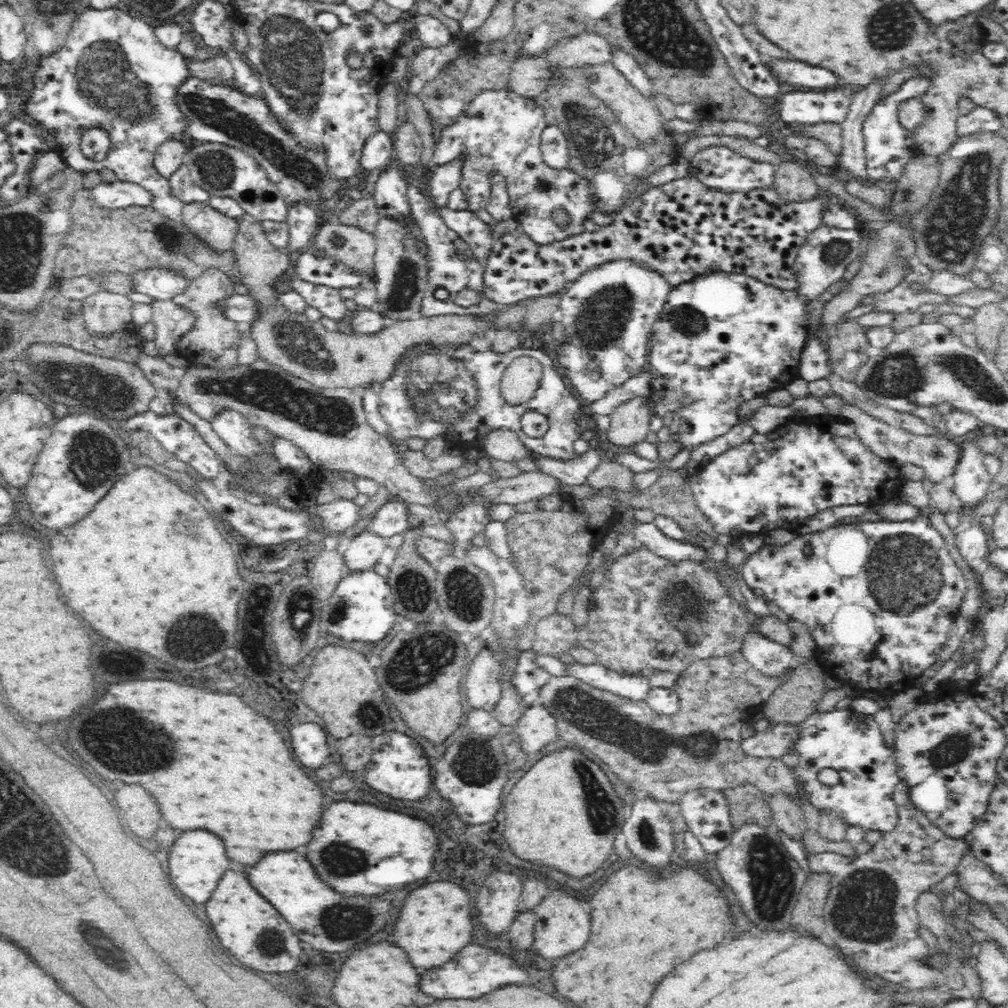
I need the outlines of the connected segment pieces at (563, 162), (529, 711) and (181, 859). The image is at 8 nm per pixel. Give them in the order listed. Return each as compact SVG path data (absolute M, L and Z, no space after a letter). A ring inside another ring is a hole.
M548 125L541 132L541 155L548 167L568 169L569 150L566 136L556 125Z
M541 701L527 707L517 720L516 727L520 745L526 752L538 752L542 746L559 738L556 717Z
M194 830L194 832L186 832L172 846L174 846L172 852L168 852L170 860L167 860L170 864L168 866L170 880L176 885L179 892L187 896L188 900L204 905L212 898L220 878L230 868L230 858L228 858L222 838L218 838L216 834L212 834L208 830Z

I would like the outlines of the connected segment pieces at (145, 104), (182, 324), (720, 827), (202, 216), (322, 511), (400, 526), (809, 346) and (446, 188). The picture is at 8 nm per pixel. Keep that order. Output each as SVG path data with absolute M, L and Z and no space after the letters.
M118 7L107 8L104 10L96 10L92 8L86 9L82 14L79 14L76 18L76 22L72 24L71 32L68 34L68 39L64 44L64 47L54 56L45 59L40 66L38 66L33 76L32 94L30 98L26 100L24 104L24 115L38 121L38 123L44 123L48 129L56 129L58 131L58 152L60 156L64 157L64 162L67 166L72 166L76 170L86 170L86 158L82 156L84 153L84 141L79 134L80 127L91 127L100 125L110 131L110 150L108 150L106 156L100 160L100 164L105 169L112 170L118 180L122 182L132 182L142 187L142 182L148 180L148 170L154 166L154 156L156 156L156 150L158 150L160 144L166 142L168 139L182 140L185 130L185 118L180 109L176 107L176 96L178 96L177 88L180 83L183 83L187 78L190 78L190 72L186 65L186 60L182 57L182 54L177 51L168 49L165 45L162 45L158 38L154 34L152 25L142 21L138 17L131 17L126 11L120 11Z
M154 299L152 322L155 327L156 351L159 356L175 351L175 346L196 327L196 314L168 300Z
M702 787L682 795L678 802L688 829L702 842L706 852L718 853L734 834L730 804L724 792Z
M185 203L182 223L216 254L233 250L239 221L222 214L208 203Z
M338 498L328 504L317 505L316 508L317 514L325 519L323 535L328 535L328 537L333 534L338 535L362 521L362 508L352 499Z
M404 499L392 500L387 502L380 510L372 515L372 522L368 530L371 530L382 539L389 540L396 534L404 535L408 529L408 506Z
M814 332L804 346L799 364L801 378L806 382L828 379L833 374L830 368L830 354L822 344L822 338Z
M454 160L450 164L436 166L433 174L427 174L426 184L430 187L430 204L435 210L446 208L448 194L460 186L461 160Z

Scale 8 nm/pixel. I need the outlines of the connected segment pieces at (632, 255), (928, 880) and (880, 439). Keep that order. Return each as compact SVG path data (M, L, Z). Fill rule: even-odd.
M684 177L657 188L648 188L638 194L613 216L614 221L611 224L600 225L594 232L582 231L546 246L536 244L522 230L500 236L492 244L492 252L488 256L490 260L483 270L483 292L494 304L500 303L503 306L524 302L528 298L548 298L554 294L562 294L580 275L614 260L632 260L636 264L646 264L646 268L664 276L664 280L672 286L692 282L700 274L722 270L748 274L776 288L795 290L797 280L793 272L793 260L797 248L804 244L809 232L821 226L821 210L826 205L828 197L818 195L806 202L806 206L776 206L772 204L772 190L756 188L750 192L726 193L706 187L695 177Z
M900 780L896 784L893 800L899 814L897 825L890 832L883 833L883 837L866 854L857 857L832 852L812 854L807 857L808 866L814 873L832 873L832 890L824 908L826 930L832 936L832 942L840 944L840 948L848 948L848 952L856 952L856 960L860 960L862 968L868 968L868 972L880 972L880 976L892 980L901 988L916 990L930 988L930 985L942 986L946 983L942 971L923 964L930 953L918 933L920 922L914 902L921 892L928 891L948 874L956 873L960 860L970 850L964 838L946 835L938 825L932 823L926 813L916 807L911 800L908 781Z
M844 401L840 405L840 416L845 418L846 423L850 425L859 438L859 441L872 454L889 461L892 466L900 467L902 464L915 464L924 469L924 477L931 483L943 481L946 477L951 477L956 466L957 452L960 452L959 441L948 435L926 435L918 436L902 427L894 427L876 418L858 405L853 405Z

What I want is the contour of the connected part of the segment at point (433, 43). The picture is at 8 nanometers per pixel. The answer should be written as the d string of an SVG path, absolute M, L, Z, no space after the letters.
M416 15L412 26L413 36L419 39L422 49L441 48L453 40L448 27L432 15Z

